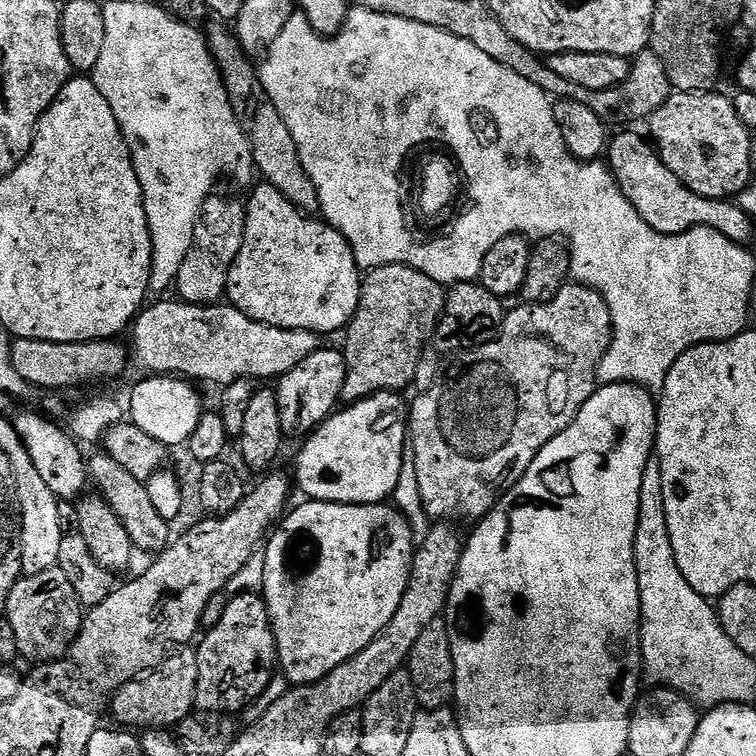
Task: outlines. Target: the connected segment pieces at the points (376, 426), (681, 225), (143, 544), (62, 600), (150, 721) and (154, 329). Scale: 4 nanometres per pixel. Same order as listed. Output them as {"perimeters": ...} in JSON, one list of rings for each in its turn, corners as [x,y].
{"perimeters":[[[[379,392],[357,404],[341,407],[303,441],[296,456],[294,484],[305,492],[308,500],[325,500],[331,504],[383,504],[391,501],[400,475],[406,472],[406,441],[409,439],[409,405],[405,397],[394,392]]],[[[620,130],[611,137],[606,149],[606,163],[612,169],[612,176],[615,178],[622,194],[634,206],[646,222],[658,234],[673,236],[682,234],[691,228],[709,228],[718,230],[730,242],[741,246],[747,245],[748,239],[752,236],[754,222],[741,210],[739,203],[732,200],[711,200],[705,196],[694,194],[660,160],[655,147],[647,139],[644,140],[636,133],[636,130]]],[[[103,450],[97,452],[97,456],[89,455],[86,460],[91,483],[94,488],[96,484],[95,491],[104,497],[110,510],[114,510],[114,514],[118,514],[122,526],[126,526],[126,534],[130,534],[133,549],[137,553],[159,554],[163,552],[170,543],[168,521],[158,514],[158,510],[154,510],[154,504],[150,502],[147,483],[138,478],[130,478],[130,474],[126,470],[122,470],[122,466],[118,466],[118,462],[114,462],[107,452]]],[[[57,566],[42,570],[42,574],[21,575],[10,590],[6,619],[14,626],[14,638],[18,638],[18,650],[23,659],[36,660],[37,665],[51,664],[53,660],[65,659],[71,653],[80,632],[82,605],[74,594],[74,586]]],[[[184,646],[176,655],[165,659],[159,668],[143,678],[132,680],[117,690],[110,701],[110,716],[112,712],[117,725],[132,730],[168,730],[193,715],[198,682],[196,653],[191,647]]],[[[168,298],[157,299],[160,300],[157,304],[149,303],[130,328],[130,360],[144,374],[175,376],[192,382],[205,380],[217,386],[236,380],[272,382],[294,370],[298,362],[306,362],[322,346],[317,333],[263,324],[227,302],[205,306],[185,304],[176,298],[164,299]]]]}

